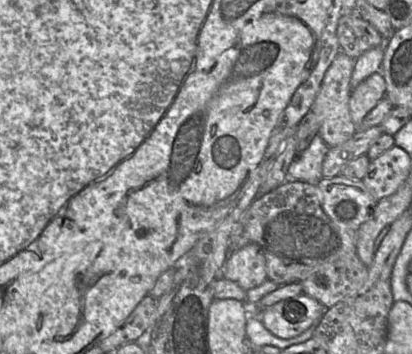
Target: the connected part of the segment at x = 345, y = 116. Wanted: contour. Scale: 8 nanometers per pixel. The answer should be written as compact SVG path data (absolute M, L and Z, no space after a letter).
M339 52L326 71L320 89L316 95L311 110L319 118L319 132L328 147L335 147L349 140L357 131L357 126L351 119L349 99L352 92L351 76L356 59Z

